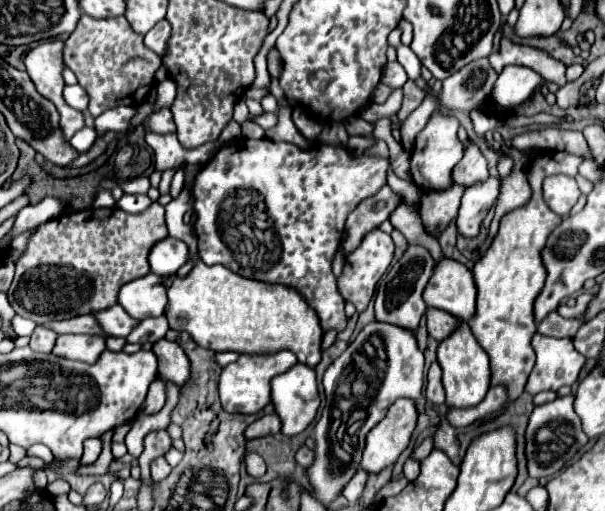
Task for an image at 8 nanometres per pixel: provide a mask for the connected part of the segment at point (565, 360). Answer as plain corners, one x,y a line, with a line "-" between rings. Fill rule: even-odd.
540,334
534,336
532,346
536,350
536,366
532,370
532,374
528,376
526,382
526,392
528,394
538,394
544,390
558,390
560,386
570,386
578,380
578,374
586,362
584,356
580,356
580,352
576,352
576,348
572,346
570,338
544,338

